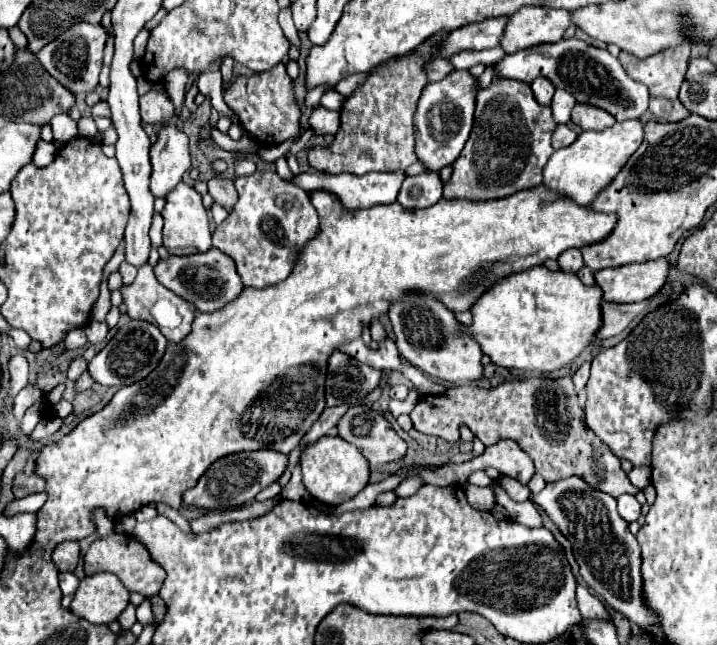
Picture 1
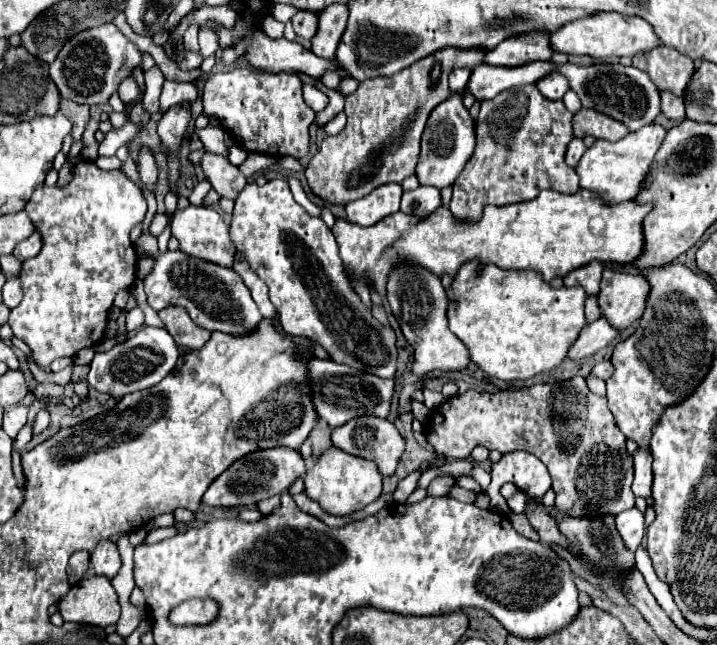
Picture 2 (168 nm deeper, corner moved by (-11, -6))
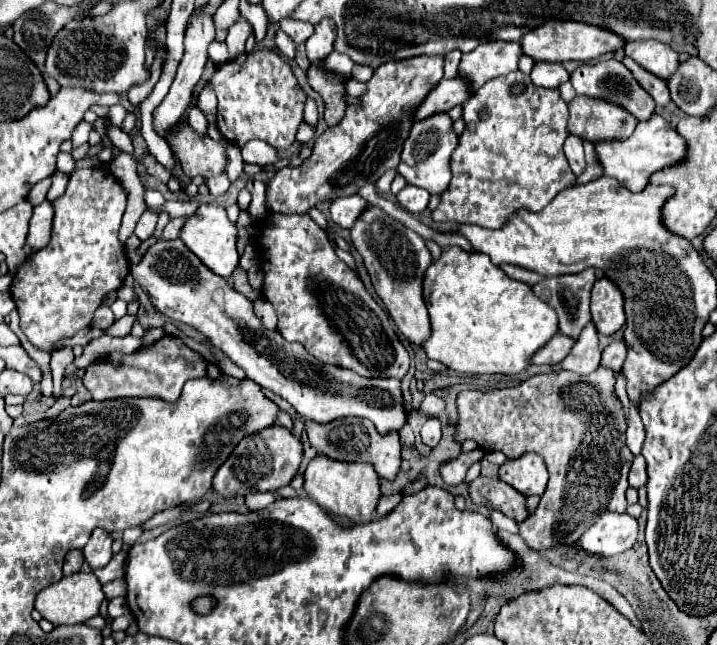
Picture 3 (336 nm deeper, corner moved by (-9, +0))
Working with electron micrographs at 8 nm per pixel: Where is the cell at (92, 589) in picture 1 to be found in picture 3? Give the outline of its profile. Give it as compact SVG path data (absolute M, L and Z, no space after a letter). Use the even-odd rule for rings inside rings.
M73 573L69 577L63 577L61 581L45 587L45 591L39 591L35 597L35 609L41 613L43 619L57 625L73 625L83 623L99 613L99 605L105 599L105 593L101 591L101 583L93 573Z

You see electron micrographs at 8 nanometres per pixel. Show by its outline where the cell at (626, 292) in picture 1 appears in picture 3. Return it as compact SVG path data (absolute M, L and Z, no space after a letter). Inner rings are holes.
M607 277L595 281L591 289L591 317L601 335L613 335L625 325L623 295Z

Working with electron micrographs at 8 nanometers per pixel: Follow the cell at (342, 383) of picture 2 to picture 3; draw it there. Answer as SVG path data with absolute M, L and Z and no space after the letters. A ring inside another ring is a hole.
M181 239L153 243L143 259L131 267L135 281L143 285L153 307L171 319L187 323L201 331L217 349L237 363L251 381L271 389L289 401L303 417L329 423L339 417L365 417L385 435L401 431L407 423L399 379L363 379L349 369L327 365L311 357L301 343L287 343L277 331L267 331L253 313L253 303L237 293L227 279L209 271Z

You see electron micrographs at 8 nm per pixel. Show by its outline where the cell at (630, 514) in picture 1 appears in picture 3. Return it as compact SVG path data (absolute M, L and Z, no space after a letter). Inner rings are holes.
M603 513L581 537L579 547L587 555L611 557L627 551L637 541L637 519L627 513Z

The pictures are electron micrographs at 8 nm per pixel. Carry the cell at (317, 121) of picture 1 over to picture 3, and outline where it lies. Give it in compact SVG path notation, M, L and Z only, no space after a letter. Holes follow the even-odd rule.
M317 63L309 65L307 77L311 88L321 95L321 99L325 103L323 117L325 117L327 127L335 127L345 117L345 109L347 109L345 83L347 79L321 69L321 65L317 65Z

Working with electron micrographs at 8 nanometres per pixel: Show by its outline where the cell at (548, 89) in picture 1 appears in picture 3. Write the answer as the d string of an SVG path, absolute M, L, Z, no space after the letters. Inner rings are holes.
M541 61L535 63L531 69L531 81L537 87L545 87L545 89L555 89L561 83L569 81L569 73L565 71L565 67L561 63L549 63L549 61Z

